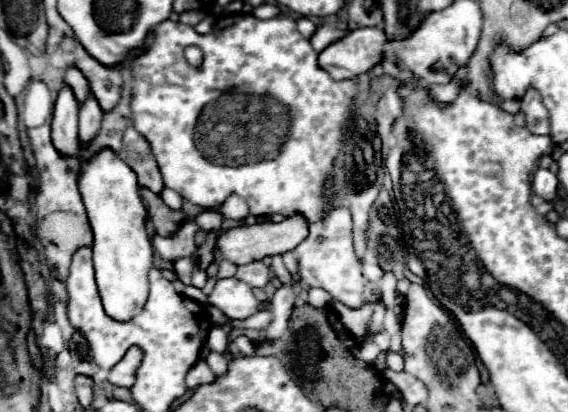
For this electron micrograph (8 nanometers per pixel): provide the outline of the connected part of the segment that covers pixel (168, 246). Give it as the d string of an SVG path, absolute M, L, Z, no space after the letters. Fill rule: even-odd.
M186 221L172 237L156 235L152 239L152 245L154 245L156 253L160 253L160 257L172 265L174 261L178 261L182 257L194 255L194 251L196 251L196 243L194 243L196 231L198 231L198 227L194 225L194 221Z

